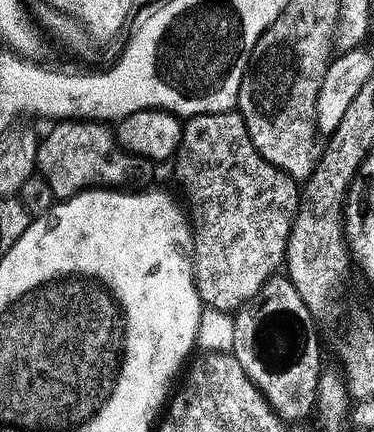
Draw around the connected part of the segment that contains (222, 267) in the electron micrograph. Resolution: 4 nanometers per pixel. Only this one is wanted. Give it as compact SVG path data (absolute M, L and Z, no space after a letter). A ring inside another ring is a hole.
M239 110L223 111L222 113L210 113L209 115L194 115L185 118L180 132L180 150L174 156L176 163L176 179L184 186L184 191L188 194L188 199L192 202L192 211L190 207L190 219L194 224L194 254L192 255L192 273L196 276L196 288L200 294L200 301L207 308L216 309L224 312L235 312L238 308L248 303L256 295L261 294L264 283L269 278L281 270L284 254L288 248L288 238L292 222L296 216L296 209L300 205L302 198L301 188L297 180L291 179L282 169L270 165L254 149L250 141L250 133L246 129L244 119L240 116Z

